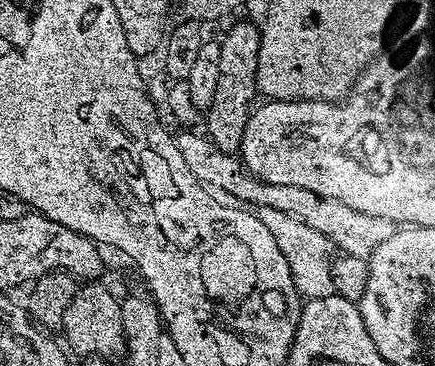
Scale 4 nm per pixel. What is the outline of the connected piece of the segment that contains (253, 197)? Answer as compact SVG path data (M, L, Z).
M191 129L180 131L183 132L174 136L176 148L183 156L187 169L200 183L215 191L225 191L230 195L228 198L238 204L248 205L253 209L275 209L275 213L283 213L286 217L291 217L291 221L299 221L299 225L307 225L307 229L323 233L323 237L327 237L327 241L336 250L338 247L337 251L342 256L350 255L368 260L369 254L379 245L383 245L387 237L393 235L395 225L391 221L381 217L367 217L365 213L355 213L355 209L347 209L347 205L331 197L319 197L319 193L311 193L311 189L302 189L300 185L271 185L266 179L260 179L246 171L236 154L216 150L208 136L197 135Z

